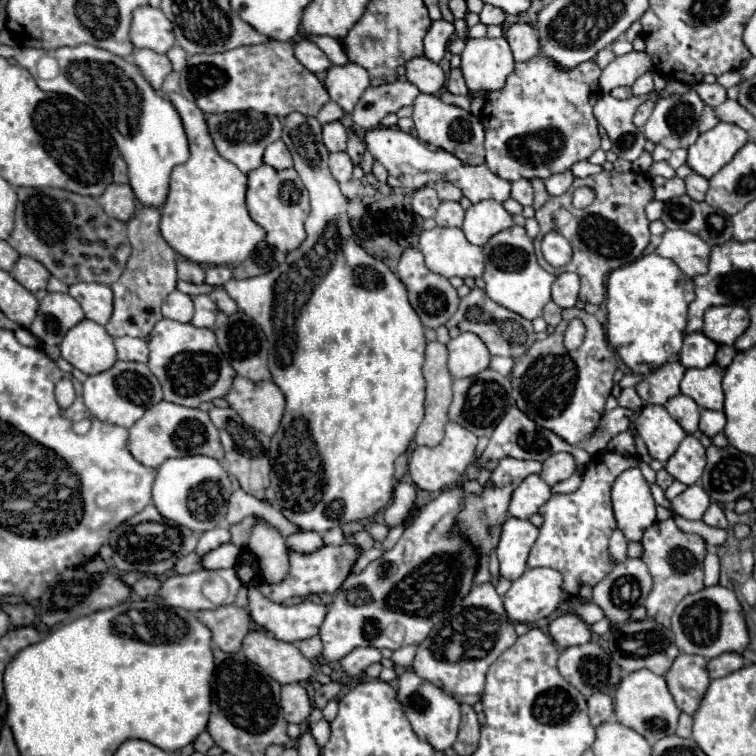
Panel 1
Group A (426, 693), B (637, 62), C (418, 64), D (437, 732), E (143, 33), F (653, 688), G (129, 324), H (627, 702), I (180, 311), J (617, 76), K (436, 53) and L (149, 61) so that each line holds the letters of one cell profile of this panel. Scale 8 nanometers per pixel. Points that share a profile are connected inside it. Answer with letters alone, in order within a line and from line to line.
A D
B J
C
E
F H
G
I
K
L

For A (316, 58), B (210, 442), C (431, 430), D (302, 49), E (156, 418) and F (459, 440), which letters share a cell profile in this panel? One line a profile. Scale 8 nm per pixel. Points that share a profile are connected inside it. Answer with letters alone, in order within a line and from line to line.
A D
B E
C
F

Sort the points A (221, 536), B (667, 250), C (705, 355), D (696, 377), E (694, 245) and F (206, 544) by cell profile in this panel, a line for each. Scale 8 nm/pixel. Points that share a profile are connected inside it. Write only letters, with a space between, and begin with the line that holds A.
A F
B E
C
D

